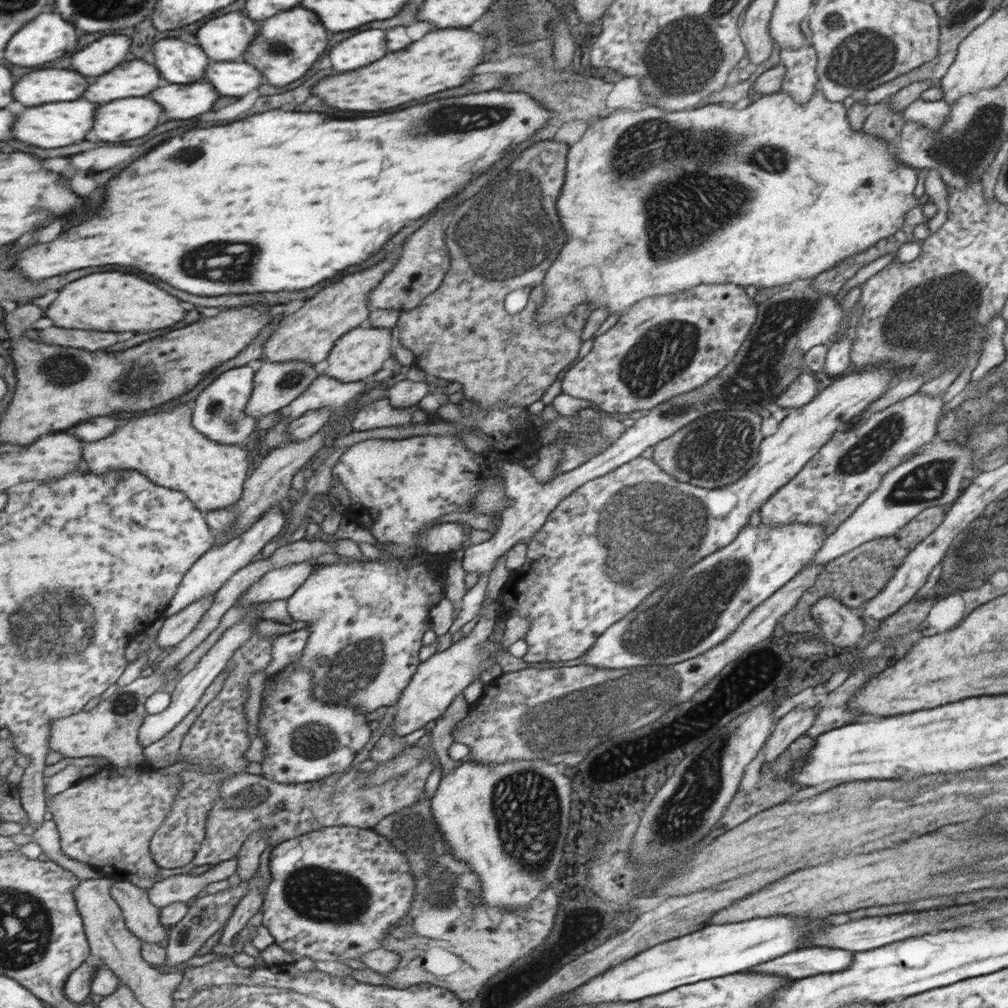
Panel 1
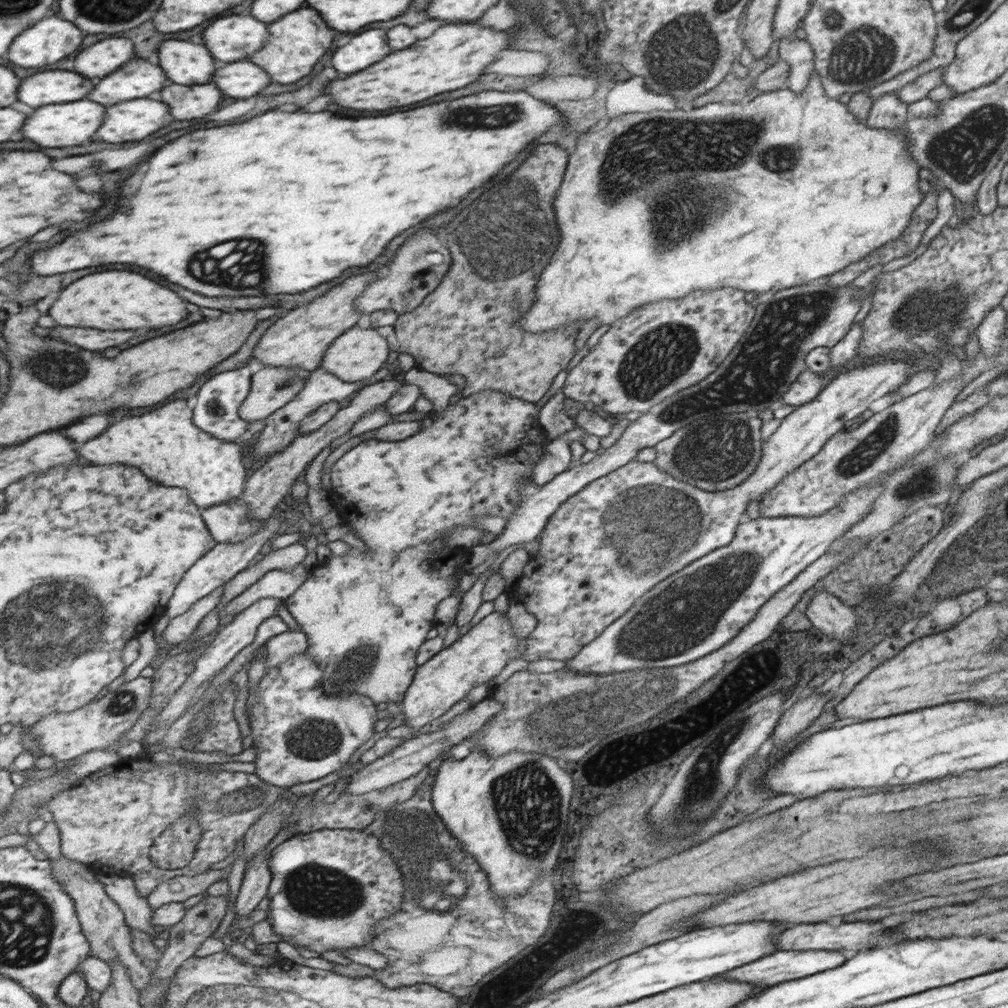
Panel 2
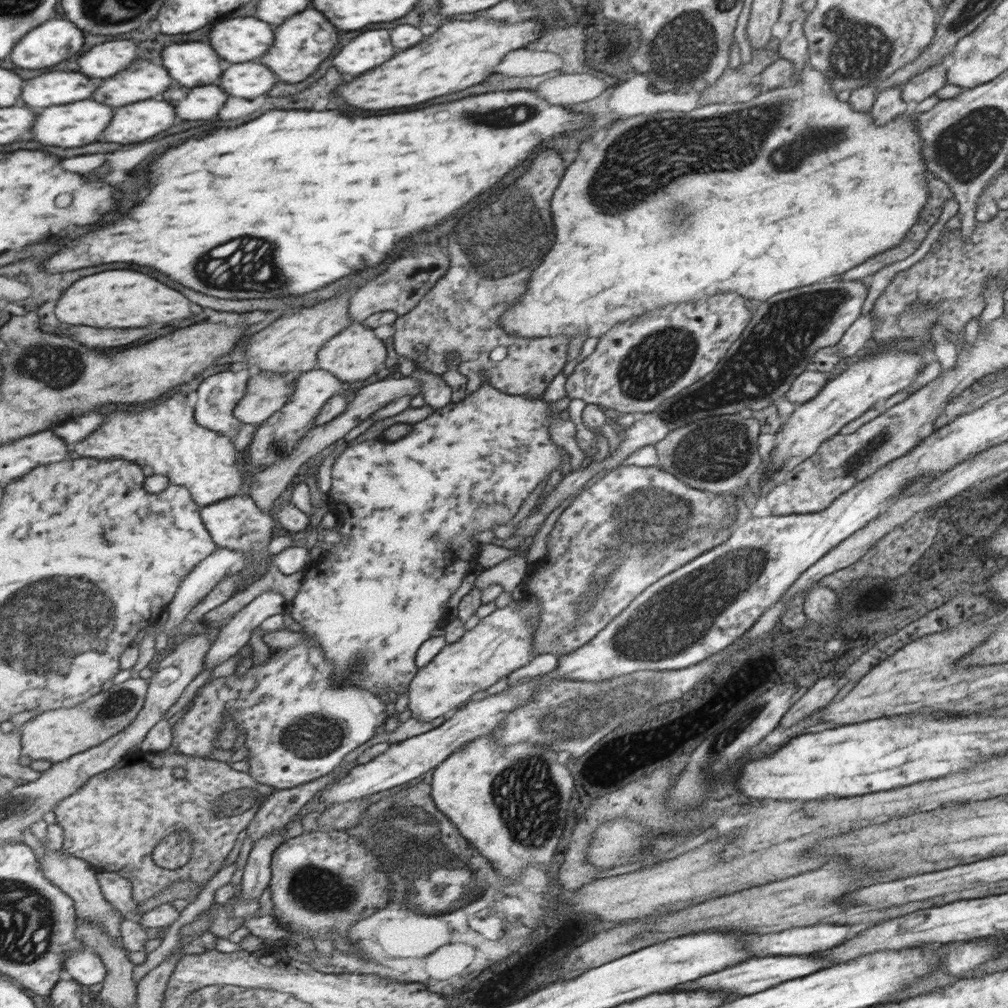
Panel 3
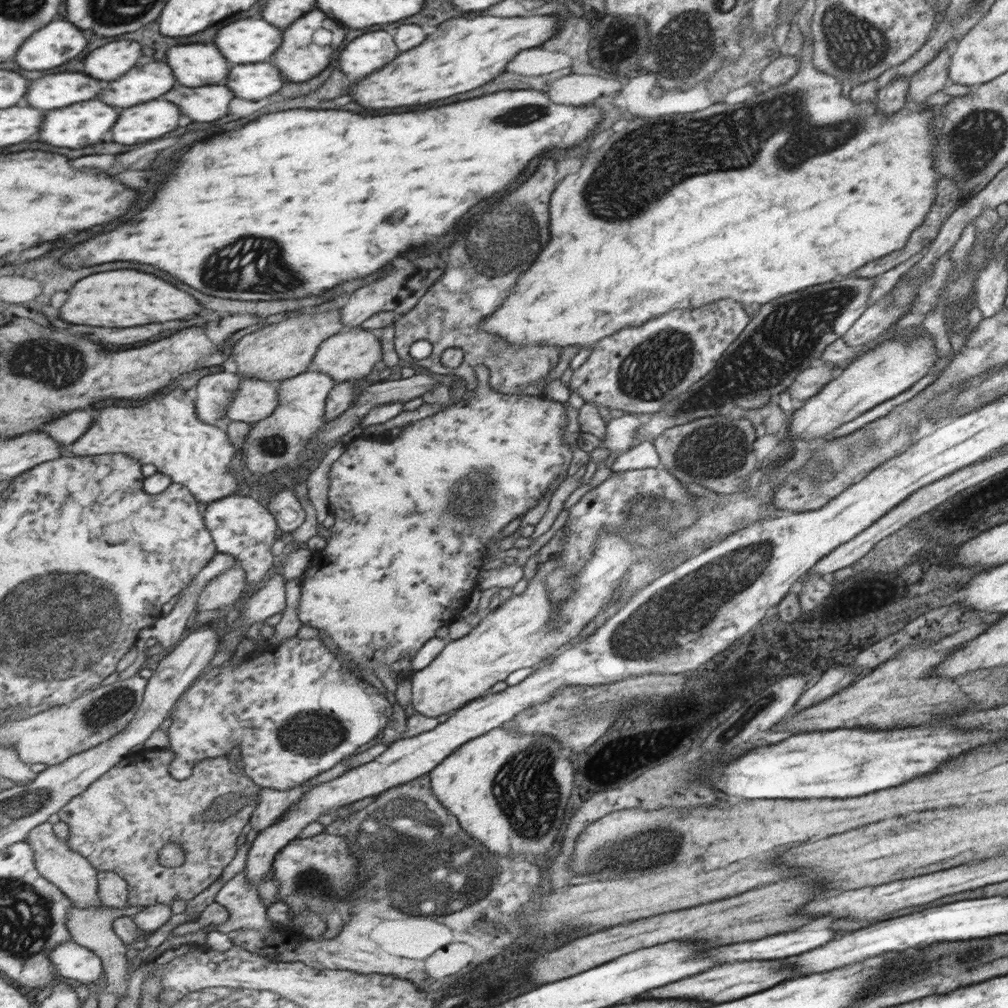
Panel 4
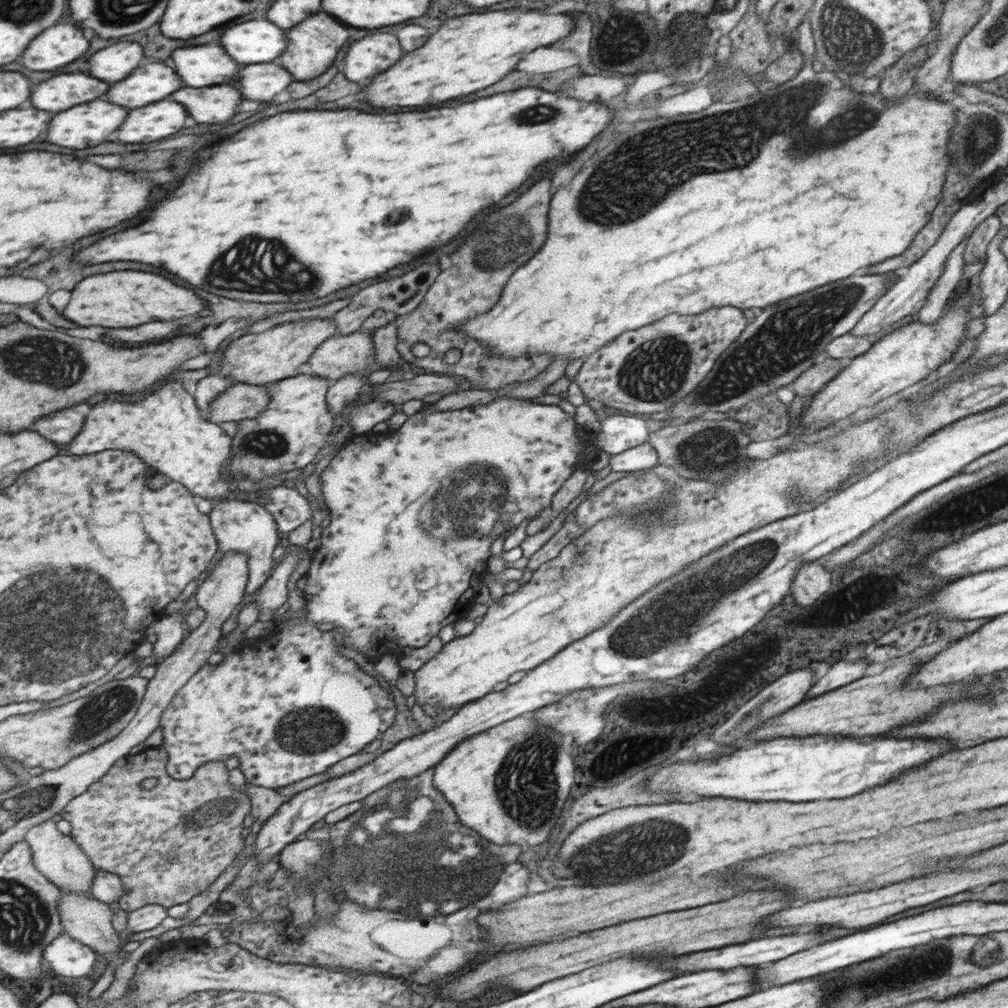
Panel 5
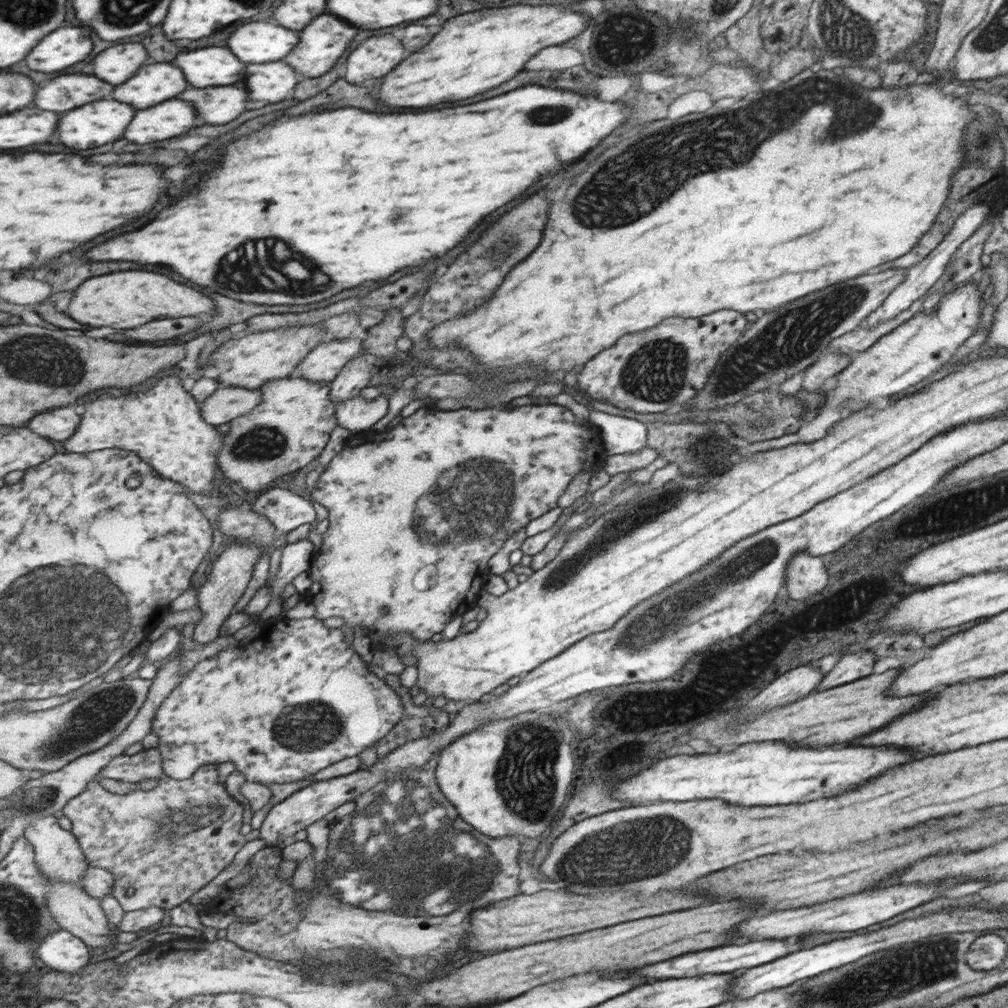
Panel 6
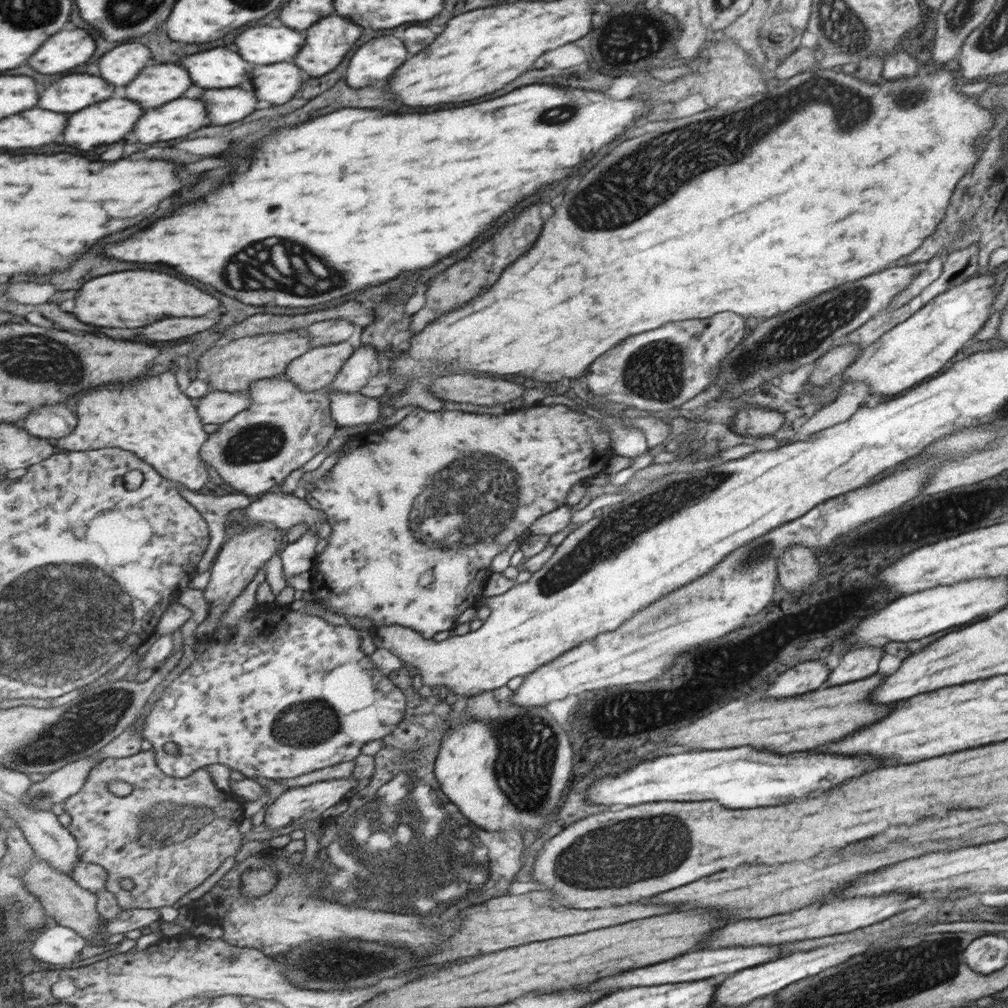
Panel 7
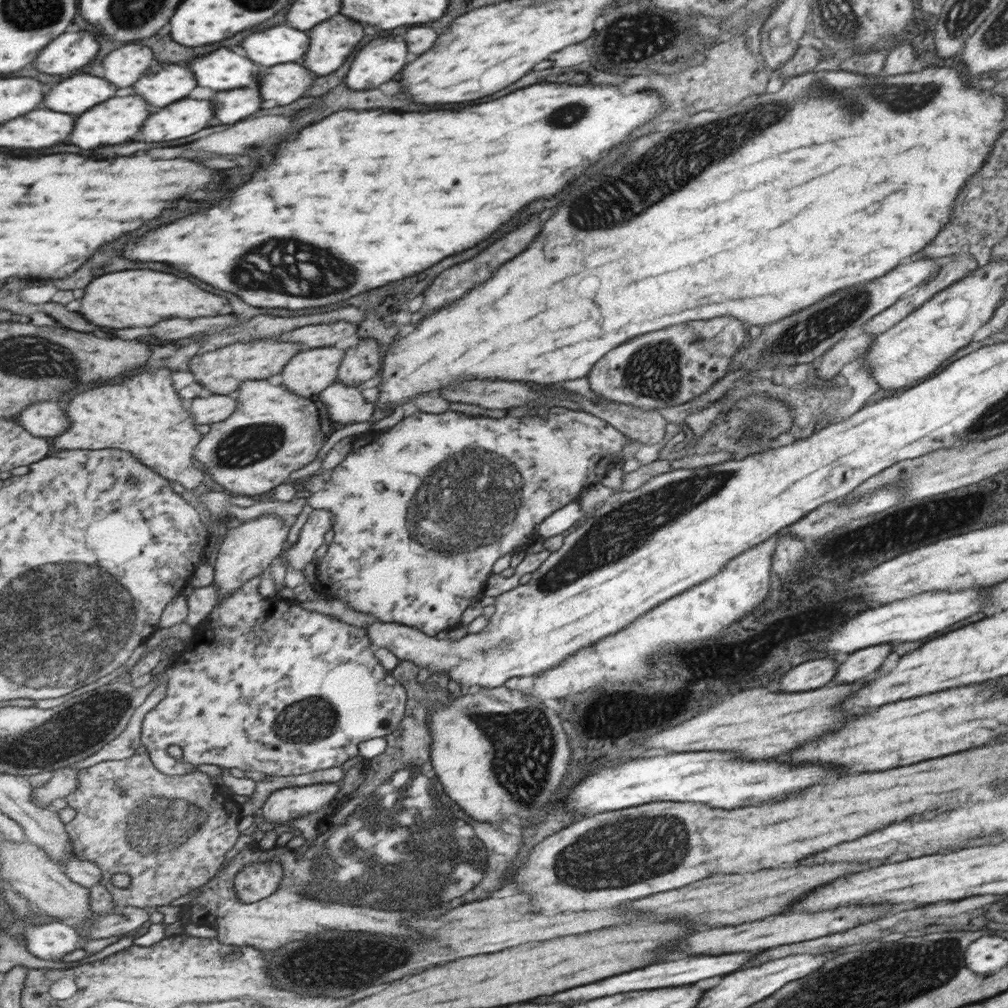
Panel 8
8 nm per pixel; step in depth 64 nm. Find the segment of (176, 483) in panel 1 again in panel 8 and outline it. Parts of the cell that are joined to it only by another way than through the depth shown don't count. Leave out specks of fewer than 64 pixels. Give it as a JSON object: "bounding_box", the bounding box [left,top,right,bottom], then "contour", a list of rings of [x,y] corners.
{"bounding_box":[55,368,208,491],"contour":[[[169,368],[155,370],[153,374],[149,370],[145,370],[145,372],[125,380],[123,384],[103,386],[103,388],[83,392],[71,400],[71,406],[67,408],[67,412],[73,420],[73,428],[69,428],[67,434],[55,438],[57,448],[65,448],[65,450],[121,448],[121,450],[133,452],[143,464],[153,468],[155,472],[169,481],[180,483],[185,490],[199,491],[208,484],[207,473],[195,457],[196,446],[203,440],[204,434],[197,430],[195,417],[189,411],[189,401],[181,397],[180,392],[175,390],[173,372]]]}

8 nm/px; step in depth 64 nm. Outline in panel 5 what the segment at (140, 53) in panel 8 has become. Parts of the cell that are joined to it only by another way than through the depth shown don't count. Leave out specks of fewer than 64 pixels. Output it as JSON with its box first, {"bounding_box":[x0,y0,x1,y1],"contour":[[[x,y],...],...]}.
{"bounding_box":[89,42,145,82],"contour":[[[119,42],[95,52],[89,60],[91,76],[105,82],[125,80],[145,58],[139,42]]]}

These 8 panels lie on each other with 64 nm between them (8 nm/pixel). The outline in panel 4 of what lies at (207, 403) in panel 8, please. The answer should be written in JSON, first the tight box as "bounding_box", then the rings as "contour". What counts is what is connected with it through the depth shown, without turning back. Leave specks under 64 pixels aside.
{"bounding_box":[225,378,281,424],"contour":[[[246,378],[237,388],[225,417],[249,424],[268,419],[281,402],[280,388],[281,381]]]}

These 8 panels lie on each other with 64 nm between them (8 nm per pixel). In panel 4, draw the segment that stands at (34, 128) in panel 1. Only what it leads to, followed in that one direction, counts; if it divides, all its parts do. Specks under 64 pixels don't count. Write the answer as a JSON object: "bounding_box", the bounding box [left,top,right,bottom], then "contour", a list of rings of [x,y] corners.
{"bounding_box":[41,100,119,148],"contour":[[[101,100],[73,104],[69,108],[61,108],[61,110],[53,110],[45,114],[45,128],[41,128],[41,140],[53,146],[61,146],[61,148],[93,146],[99,140],[103,140],[103,136],[115,126],[117,118],[119,118],[119,112]]]}

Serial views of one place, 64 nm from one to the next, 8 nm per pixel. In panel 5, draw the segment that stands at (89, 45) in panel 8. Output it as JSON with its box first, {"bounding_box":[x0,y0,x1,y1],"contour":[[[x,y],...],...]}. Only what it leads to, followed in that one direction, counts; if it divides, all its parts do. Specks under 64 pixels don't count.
{"bounding_box":[21,22,89,72],"contour":[[[61,22],[47,28],[29,44],[29,52],[21,56],[21,64],[35,72],[51,72],[81,58],[89,50],[89,44],[81,28]]]}

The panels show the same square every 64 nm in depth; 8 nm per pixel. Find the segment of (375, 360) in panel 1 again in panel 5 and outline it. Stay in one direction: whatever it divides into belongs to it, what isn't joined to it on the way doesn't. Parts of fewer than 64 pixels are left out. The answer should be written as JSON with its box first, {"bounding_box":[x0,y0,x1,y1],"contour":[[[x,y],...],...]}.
{"bounding_box":[299,330,372,382],"contour":[[[357,330],[349,335],[335,334],[320,344],[299,374],[311,373],[336,382],[353,372],[367,373],[371,362],[372,336]]]}

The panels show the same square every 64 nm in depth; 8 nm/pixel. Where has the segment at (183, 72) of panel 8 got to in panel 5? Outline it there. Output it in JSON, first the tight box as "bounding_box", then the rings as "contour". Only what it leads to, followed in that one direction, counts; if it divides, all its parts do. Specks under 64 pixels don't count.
{"bounding_box":[105,64,183,108],"contour":[[[147,64],[137,68],[137,72],[127,80],[113,84],[105,100],[113,100],[113,104],[121,104],[125,108],[139,108],[167,98],[177,92],[181,84],[183,80],[167,64]]]}

